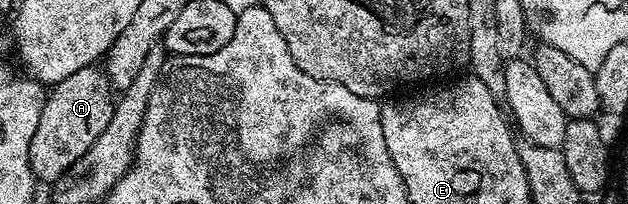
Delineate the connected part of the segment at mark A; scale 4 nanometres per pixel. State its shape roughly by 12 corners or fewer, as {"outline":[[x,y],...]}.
{"outline":[[98,66],[47,91],[35,181],[61,180],[104,134],[116,100]]}

